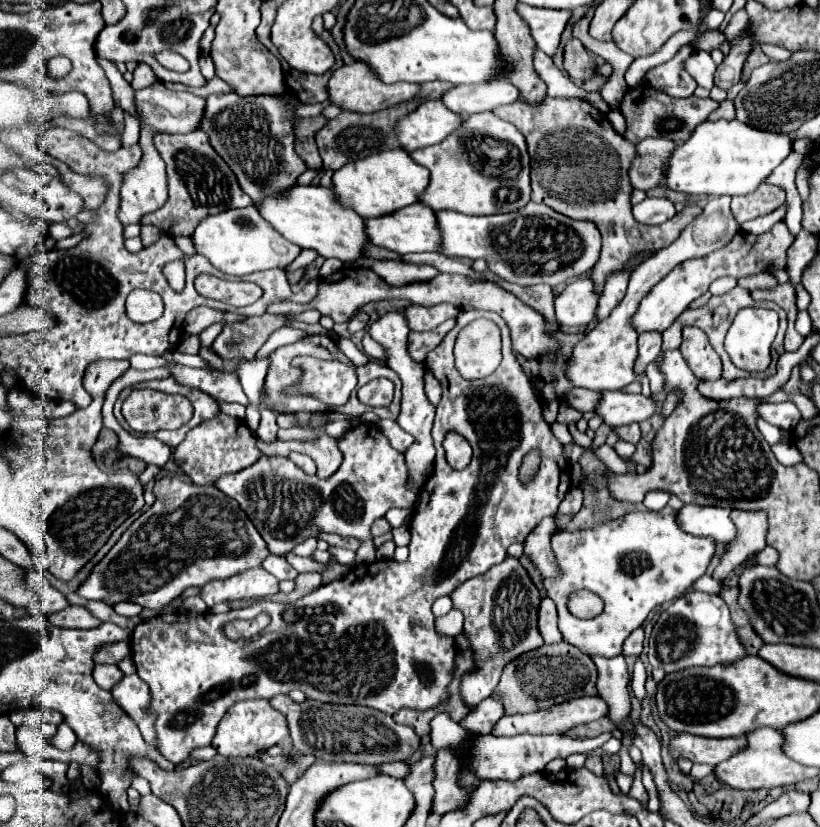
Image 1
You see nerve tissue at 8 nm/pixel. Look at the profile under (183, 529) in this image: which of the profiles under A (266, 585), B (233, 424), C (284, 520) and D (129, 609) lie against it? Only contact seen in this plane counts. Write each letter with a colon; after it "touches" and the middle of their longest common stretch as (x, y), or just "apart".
A: touches (231, 575)
B: touches (203, 485)
C: touches (246, 514)
D: touches (129, 601)

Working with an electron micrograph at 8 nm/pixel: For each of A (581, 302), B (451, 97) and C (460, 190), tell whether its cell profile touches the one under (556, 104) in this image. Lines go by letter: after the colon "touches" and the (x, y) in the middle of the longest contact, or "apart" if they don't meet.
A: touches (594, 284)
B: touches (504, 105)
C: touches (526, 147)

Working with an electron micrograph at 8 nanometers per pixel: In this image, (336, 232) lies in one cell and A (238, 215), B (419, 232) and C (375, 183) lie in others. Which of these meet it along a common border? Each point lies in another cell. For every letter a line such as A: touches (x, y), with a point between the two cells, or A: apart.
A: touches (276, 229)
B: touches (366, 231)
C: touches (347, 205)

